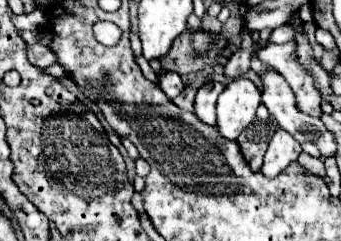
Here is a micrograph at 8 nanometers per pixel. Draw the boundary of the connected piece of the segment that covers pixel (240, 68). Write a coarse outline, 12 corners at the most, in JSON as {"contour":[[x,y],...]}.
{"contour":[[241,31],[243,43],[229,57],[223,75],[233,81],[249,71],[253,53],[251,33]]}

